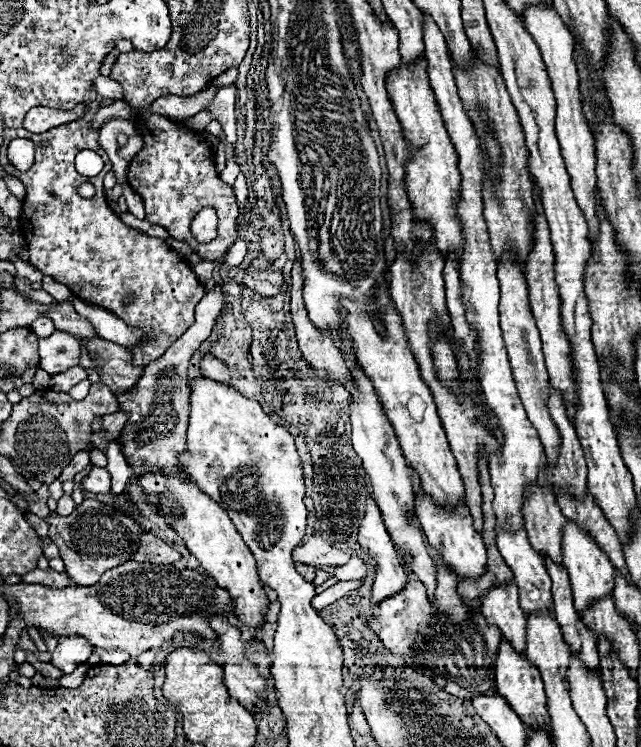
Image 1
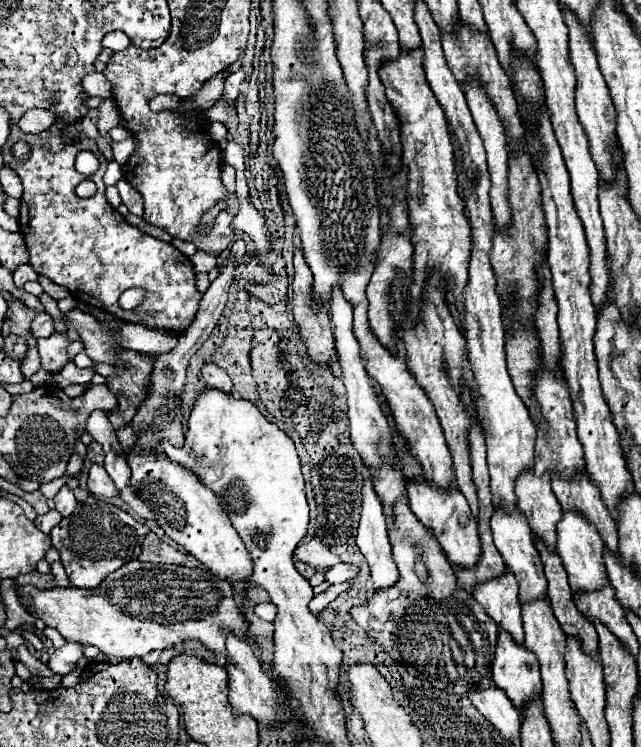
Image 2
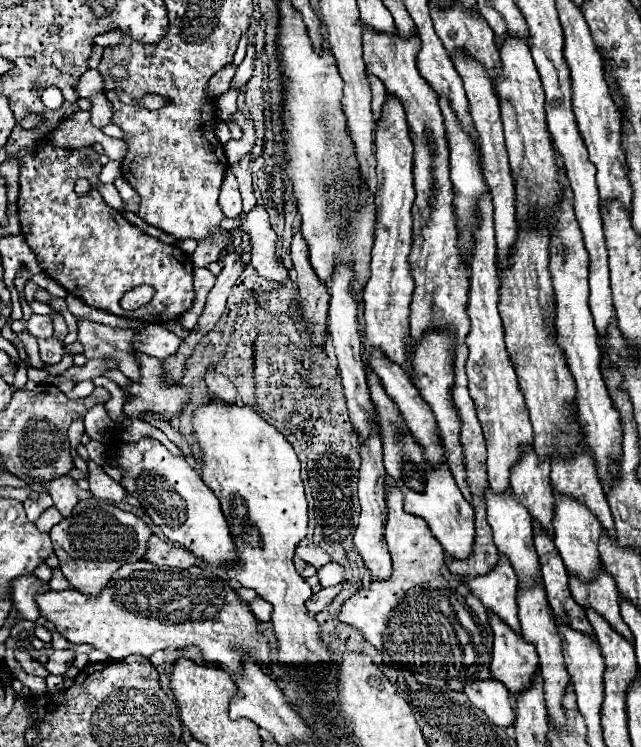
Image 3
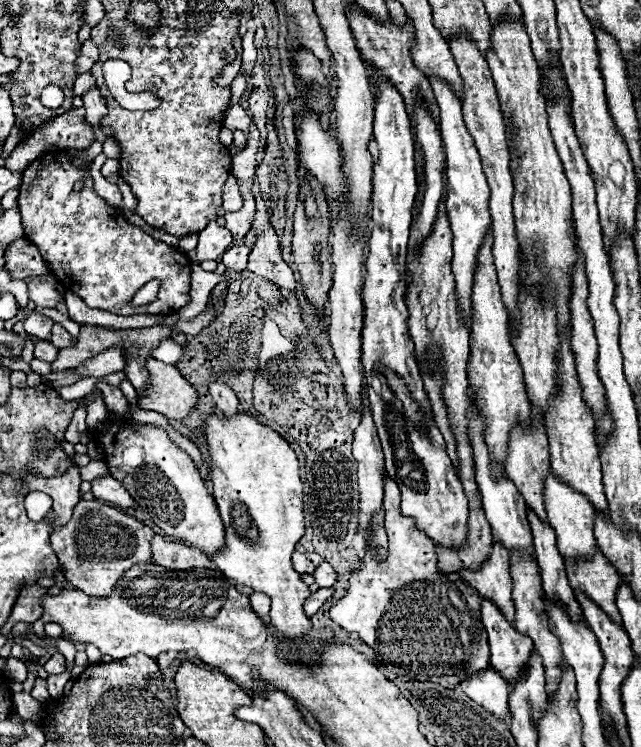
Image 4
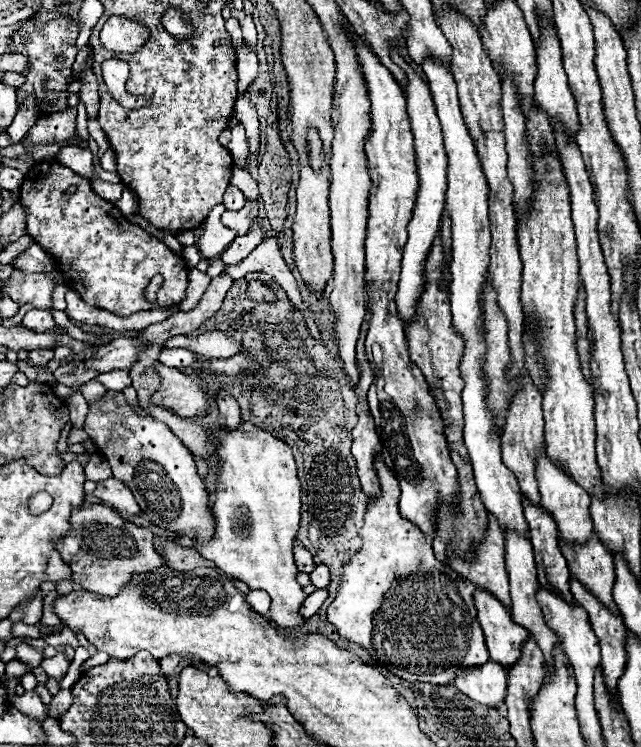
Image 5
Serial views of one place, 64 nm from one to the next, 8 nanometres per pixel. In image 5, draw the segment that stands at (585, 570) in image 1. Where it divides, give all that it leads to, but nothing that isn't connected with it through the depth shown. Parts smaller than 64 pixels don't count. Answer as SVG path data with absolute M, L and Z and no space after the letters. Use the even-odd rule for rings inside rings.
M548 456L538 458L538 490L542 496L542 506L550 512L550 516L554 518L558 532L560 532L560 540L564 544L582 544L582 540L590 538L592 534L592 518L590 518L590 496L584 488L580 488L564 470L560 470Z

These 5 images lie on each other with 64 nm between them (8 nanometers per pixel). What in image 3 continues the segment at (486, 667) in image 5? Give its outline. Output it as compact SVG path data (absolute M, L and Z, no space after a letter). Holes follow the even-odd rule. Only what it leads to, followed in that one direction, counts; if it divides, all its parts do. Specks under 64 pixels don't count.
M488 678L484 682L472 682L464 688L464 694L474 706L478 706L492 724L500 728L514 726L514 704L510 704L510 692L502 682Z

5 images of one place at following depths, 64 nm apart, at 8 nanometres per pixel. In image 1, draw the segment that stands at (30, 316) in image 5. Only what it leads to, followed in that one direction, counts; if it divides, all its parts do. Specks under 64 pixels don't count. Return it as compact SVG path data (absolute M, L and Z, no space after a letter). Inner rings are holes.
M40 316L40 318L36 318L36 320L34 320L32 330L34 330L34 334L36 334L38 338L46 338L46 336L54 334L54 330L56 330L56 328L54 328L54 324L52 324L52 320L50 320L50 318Z

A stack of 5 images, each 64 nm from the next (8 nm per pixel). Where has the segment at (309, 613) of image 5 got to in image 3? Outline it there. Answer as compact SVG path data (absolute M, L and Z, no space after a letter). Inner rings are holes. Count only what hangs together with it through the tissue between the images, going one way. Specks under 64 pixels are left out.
M330 586L330 588L322 588L318 594L314 594L308 602L306 602L306 608L308 608L308 612L310 614L318 614L318 612L322 612L328 604L330 604L330 600L334 600L334 596L340 592L342 588L340 586Z

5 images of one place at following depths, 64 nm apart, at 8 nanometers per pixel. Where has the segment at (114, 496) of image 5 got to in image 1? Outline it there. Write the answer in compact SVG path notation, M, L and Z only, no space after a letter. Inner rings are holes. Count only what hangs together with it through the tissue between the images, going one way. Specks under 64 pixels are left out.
M92 466L92 470L82 480L84 492L92 494L110 494L110 472L106 468Z

